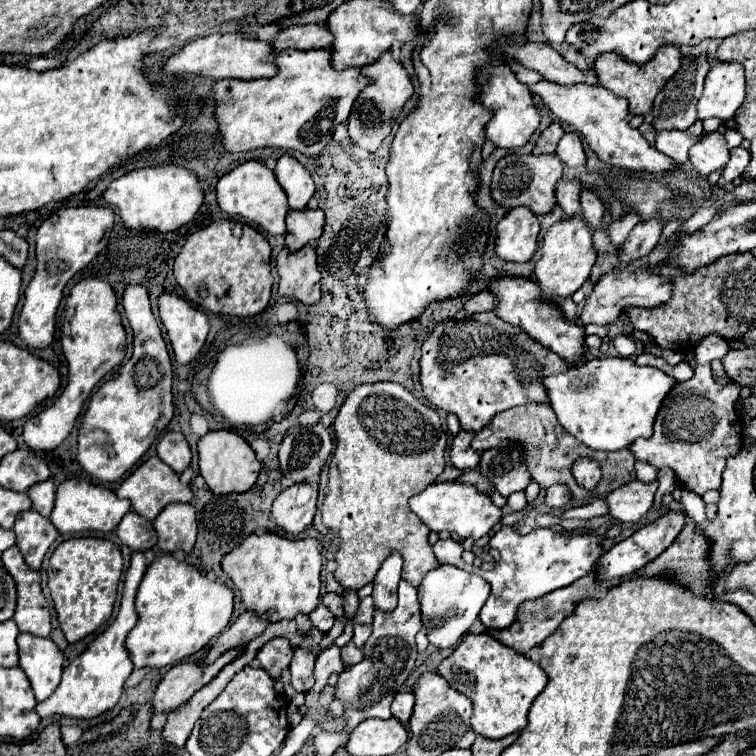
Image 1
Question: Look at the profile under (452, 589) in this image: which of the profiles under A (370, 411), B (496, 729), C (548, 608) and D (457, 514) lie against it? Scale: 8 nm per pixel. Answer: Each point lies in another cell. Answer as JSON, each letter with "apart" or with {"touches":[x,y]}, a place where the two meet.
{"A":{"touches":[426,574]},"B":{"touches":[460,640]},"C":"apart","D":"apart"}

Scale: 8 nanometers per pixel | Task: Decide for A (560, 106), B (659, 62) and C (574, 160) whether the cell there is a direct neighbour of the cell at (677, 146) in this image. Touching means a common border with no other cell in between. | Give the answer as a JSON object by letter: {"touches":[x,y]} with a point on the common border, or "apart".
{"A":{"touches":[665,154]},"B":"apart","C":"apart"}

